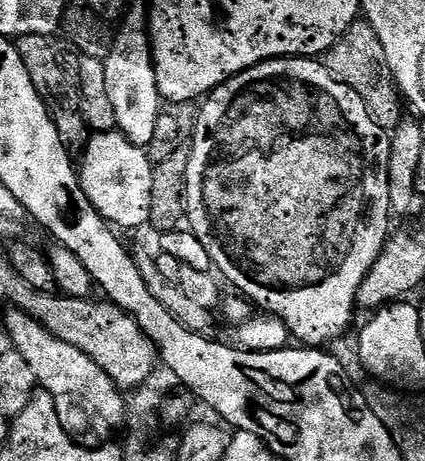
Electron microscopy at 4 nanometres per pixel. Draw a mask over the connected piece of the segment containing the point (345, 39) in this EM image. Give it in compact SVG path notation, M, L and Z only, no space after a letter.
M357 24L345 30L330 48L324 51L323 64L333 81L349 88L351 90L349 92L359 98L370 121L390 131L395 129L403 118L403 113L399 110L401 102L392 83L385 76L383 78L377 70L377 64L371 56L369 42L365 36L366 29L363 30L360 26L362 25Z

